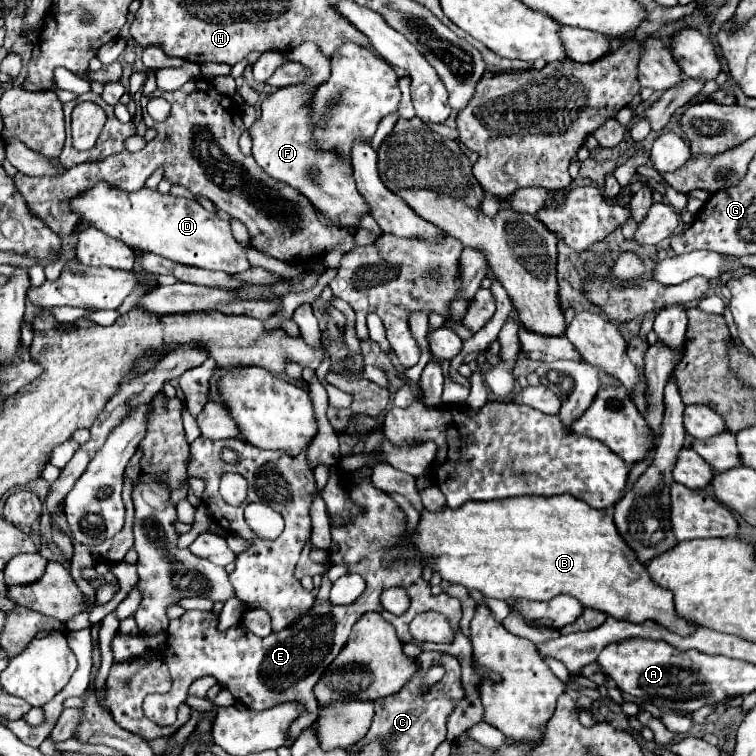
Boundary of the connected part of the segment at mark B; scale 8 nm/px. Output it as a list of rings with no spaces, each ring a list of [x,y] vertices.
[[[519,495],[501,501],[469,501],[459,511],[423,511],[419,531],[413,535],[413,543],[421,551],[423,563],[431,565],[433,571],[439,571],[445,581],[465,585],[467,589],[479,589],[485,597],[503,601],[515,597],[529,601],[551,601],[557,595],[571,595],[585,607],[597,609],[609,617],[635,623],[649,619],[681,637],[695,633],[695,623],[675,613],[673,593],[659,587],[651,579],[647,567],[617,533],[611,511],[591,509],[585,501],[579,501],[571,495]]]

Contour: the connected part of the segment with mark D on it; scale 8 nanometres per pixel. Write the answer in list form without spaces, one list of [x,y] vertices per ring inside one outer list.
[[[97,183],[89,191],[71,199],[71,207],[81,215],[81,221],[91,223],[95,229],[101,229],[129,247],[157,253],[183,265],[225,271],[229,275],[249,269],[247,245],[235,241],[229,221],[205,211],[195,199],[173,197],[171,193],[159,193],[147,187],[135,193],[123,193],[111,185]]]

